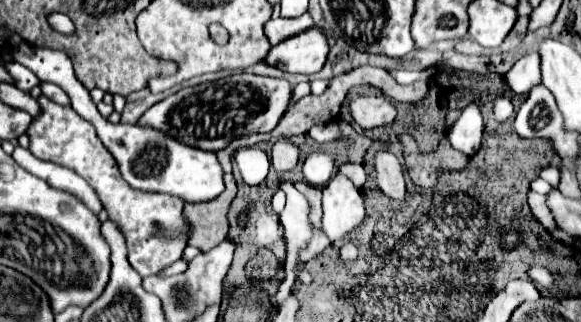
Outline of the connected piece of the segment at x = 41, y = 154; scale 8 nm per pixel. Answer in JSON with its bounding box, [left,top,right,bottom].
[27,95,189,277]

